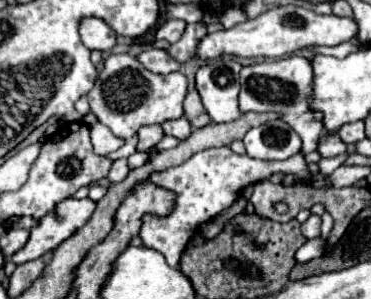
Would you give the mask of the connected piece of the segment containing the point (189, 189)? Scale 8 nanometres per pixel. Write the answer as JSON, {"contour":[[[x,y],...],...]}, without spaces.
{"contour":[[[229,146],[221,148],[207,148],[191,156],[187,162],[179,166],[171,166],[161,172],[151,172],[149,180],[161,188],[171,188],[175,192],[175,208],[167,216],[157,214],[145,214],[141,220],[139,236],[143,240],[143,246],[153,248],[161,252],[169,266],[177,268],[179,258],[185,252],[187,244],[199,234],[199,228],[207,222],[205,210],[215,210],[215,216],[219,216],[223,210],[231,208],[235,200],[241,196],[241,192],[257,182],[269,180],[273,174],[295,174],[301,180],[309,176],[305,158],[301,154],[291,156],[289,160],[277,162],[277,160],[253,160],[247,154],[235,154]]]}

